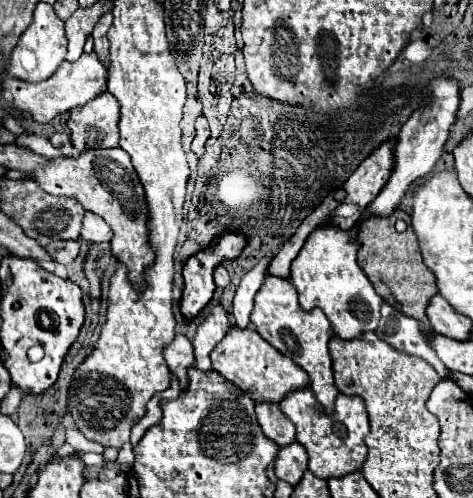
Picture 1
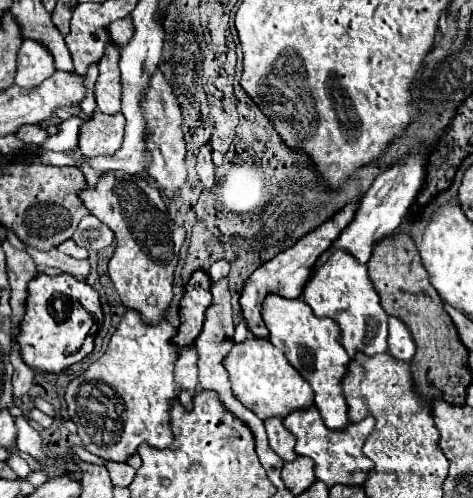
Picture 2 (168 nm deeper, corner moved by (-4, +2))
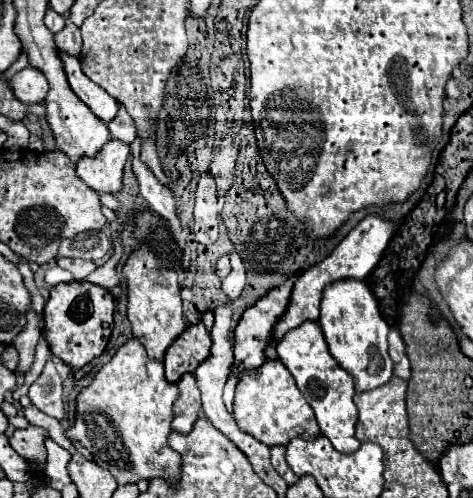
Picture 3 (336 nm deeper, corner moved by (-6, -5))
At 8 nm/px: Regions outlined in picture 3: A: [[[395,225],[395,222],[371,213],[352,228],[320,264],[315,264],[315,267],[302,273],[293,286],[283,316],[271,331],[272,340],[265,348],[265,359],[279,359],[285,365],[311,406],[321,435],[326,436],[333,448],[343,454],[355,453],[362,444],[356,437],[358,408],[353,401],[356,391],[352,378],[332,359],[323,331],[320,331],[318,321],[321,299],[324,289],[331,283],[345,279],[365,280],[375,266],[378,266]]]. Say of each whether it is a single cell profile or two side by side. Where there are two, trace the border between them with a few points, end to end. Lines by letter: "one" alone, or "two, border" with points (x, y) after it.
A: two, border (317, 322), (308, 320), (291, 329), (276, 344), (275, 350), (278, 358)

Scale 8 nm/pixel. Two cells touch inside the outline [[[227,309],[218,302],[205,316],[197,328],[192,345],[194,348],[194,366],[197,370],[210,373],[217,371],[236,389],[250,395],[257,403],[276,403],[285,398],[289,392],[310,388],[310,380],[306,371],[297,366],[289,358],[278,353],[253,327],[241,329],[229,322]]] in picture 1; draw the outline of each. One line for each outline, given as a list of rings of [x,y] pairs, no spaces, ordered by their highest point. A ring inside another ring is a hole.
[[[218,302],[211,309],[211,313],[205,316],[205,319],[199,324],[194,341],[192,341],[195,358],[194,366],[197,370],[205,373],[210,373],[213,370],[210,359],[211,351],[217,343],[225,338],[229,328],[232,328],[227,315],[228,312],[222,306],[222,302]]]
[[[237,326],[229,328],[227,335],[211,351],[210,359],[213,370],[231,382],[236,389],[250,395],[257,403],[276,403],[285,398],[289,392],[310,388],[310,380],[306,371],[297,366],[289,358],[278,353],[253,327],[241,329]]]

